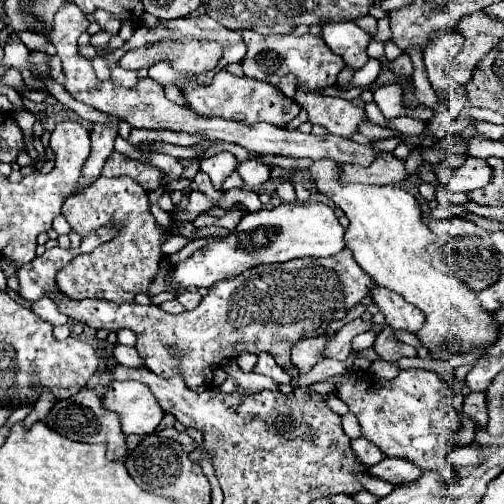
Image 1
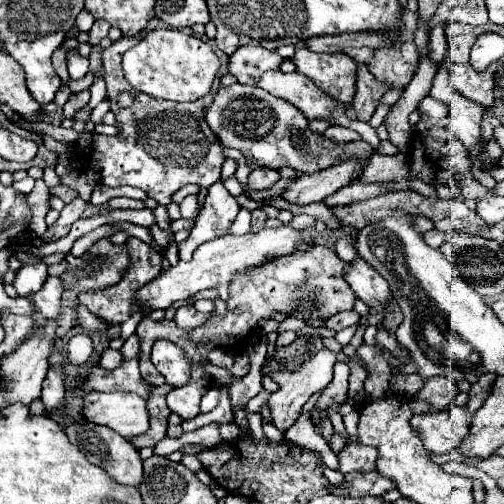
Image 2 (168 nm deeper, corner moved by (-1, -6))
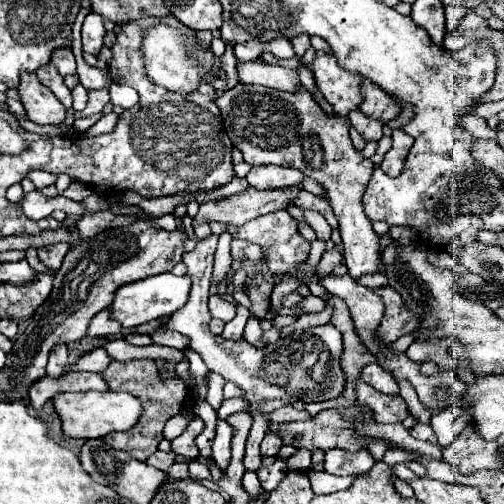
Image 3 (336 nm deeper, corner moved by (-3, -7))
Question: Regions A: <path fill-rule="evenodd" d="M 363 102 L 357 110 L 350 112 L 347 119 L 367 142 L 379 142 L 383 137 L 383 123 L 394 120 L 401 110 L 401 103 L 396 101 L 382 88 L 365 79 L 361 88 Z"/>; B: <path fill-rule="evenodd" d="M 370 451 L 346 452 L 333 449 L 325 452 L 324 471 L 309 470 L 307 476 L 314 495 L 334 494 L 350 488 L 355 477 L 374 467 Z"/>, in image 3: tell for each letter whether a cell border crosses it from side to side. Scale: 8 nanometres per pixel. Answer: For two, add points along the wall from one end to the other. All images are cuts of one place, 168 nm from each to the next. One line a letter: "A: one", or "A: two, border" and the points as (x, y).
A: two, border (356, 110), (361, 111), (370, 118), (378, 119), (382, 123)
B: two, border (324, 471), (334, 475), (351, 475), (354, 477)

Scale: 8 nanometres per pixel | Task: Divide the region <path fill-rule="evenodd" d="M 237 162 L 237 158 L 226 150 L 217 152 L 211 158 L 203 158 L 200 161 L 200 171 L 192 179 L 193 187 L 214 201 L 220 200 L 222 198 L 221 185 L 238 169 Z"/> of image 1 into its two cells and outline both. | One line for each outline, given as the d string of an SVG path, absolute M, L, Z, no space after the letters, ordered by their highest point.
M224 150L212 155L211 158L203 158L200 161L200 171L210 177L215 190L221 190L223 182L238 169L237 162L236 157Z
M198 171L192 181L193 187L202 191L206 197L211 198L214 201L222 198L222 190L215 190L210 181L210 177L205 172Z

